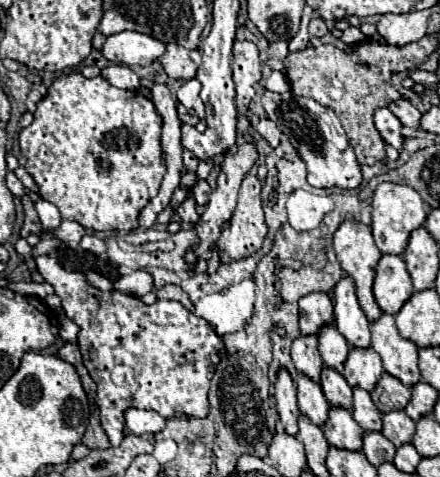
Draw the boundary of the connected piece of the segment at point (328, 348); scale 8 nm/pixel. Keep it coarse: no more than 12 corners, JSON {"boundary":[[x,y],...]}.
{"boundary":[[335,323],[319,329],[319,353],[327,367],[343,371],[349,343]]}

